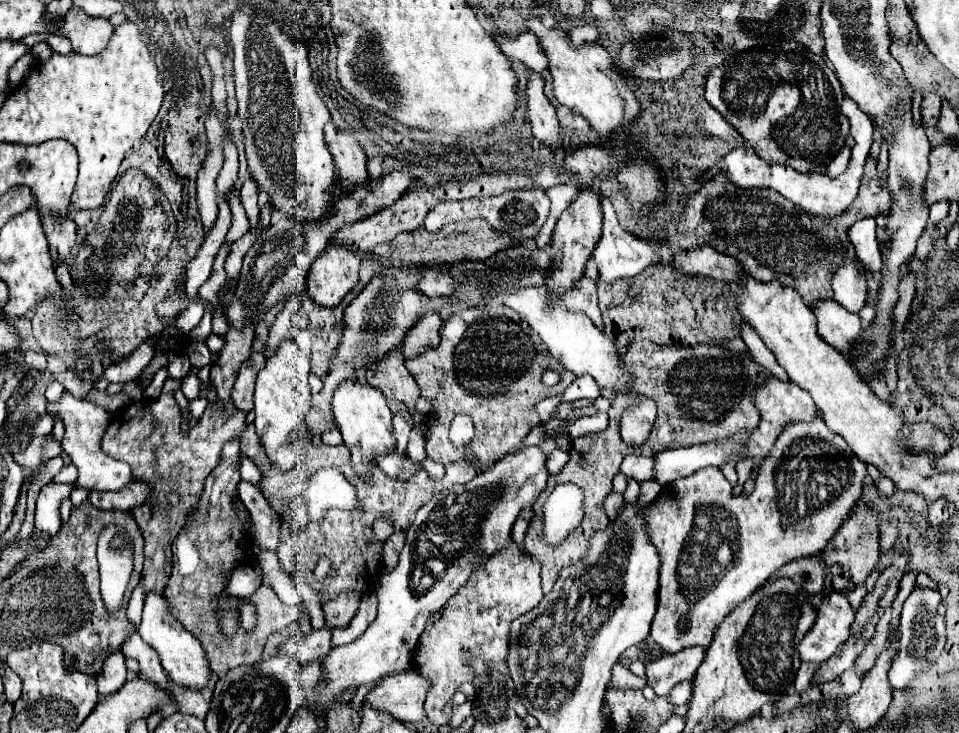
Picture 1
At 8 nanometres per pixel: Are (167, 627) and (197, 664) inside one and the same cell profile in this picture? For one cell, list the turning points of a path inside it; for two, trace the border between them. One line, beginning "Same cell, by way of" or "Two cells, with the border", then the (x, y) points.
Same cell, by way of (176, 649)

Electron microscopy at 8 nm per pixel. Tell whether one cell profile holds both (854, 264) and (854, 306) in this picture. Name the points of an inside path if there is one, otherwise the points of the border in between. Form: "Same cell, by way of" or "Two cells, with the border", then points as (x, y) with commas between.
Same cell, by way of (850, 285)

